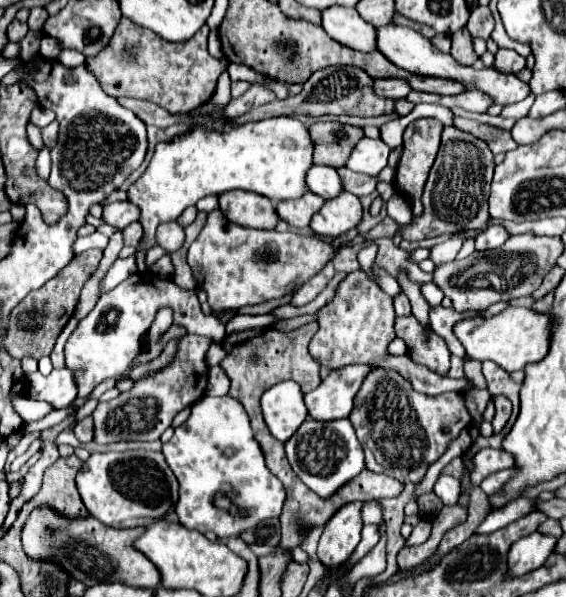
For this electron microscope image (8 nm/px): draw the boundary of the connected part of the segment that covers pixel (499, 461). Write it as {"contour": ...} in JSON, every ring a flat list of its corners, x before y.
{"contour":[[480,449,476,455,474,455,474,471,470,473,470,483,474,487,480,485,480,481,490,475,490,473,496,473,496,471,502,471,502,469,508,469,514,465,514,455,510,455,508,451,504,449]]}

